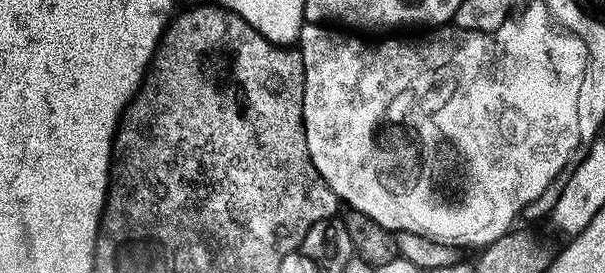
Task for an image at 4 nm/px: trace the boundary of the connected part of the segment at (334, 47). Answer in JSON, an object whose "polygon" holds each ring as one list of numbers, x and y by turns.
{"polygon":[[529,16,531,20,521,20,521,24,515,28,517,30,516,35,513,36,513,50,509,54,503,56,503,60,493,60,495,56,491,56,491,60,483,58,479,55,465,56,465,60,477,60,477,64,453,64,453,60,449,60,449,56,453,56,453,52,449,52,449,48,453,48,457,44,464,44,465,41,474,40,475,36,471,31,465,31,462,28,452,25,442,25,433,29,430,29,427,34,421,35,418,40,415,37,409,36,406,40,381,40,378,44,368,44,365,40,360,40,360,35,349,34,353,36,344,36,341,32,336,32,336,27,326,26,325,24,311,24,304,23,301,25,301,34,299,37,299,51,303,58,303,70,305,71,305,89,303,90,303,122,305,123,306,136,307,136,307,150,310,151,311,161,315,164,316,170,323,179,326,180,327,186,331,188,334,194,337,195,342,205,348,206,355,211,362,211,363,214,367,214,367,217,373,218,375,224,381,229,397,231,411,231,414,234,425,235,429,239,433,239,435,242,445,243,447,246,457,247,462,250,468,250,468,248,476,248,476,250,482,250,488,247,489,244,495,242,502,233,508,232,518,222,517,215,524,213,529,202,535,201,535,198,543,193,547,187,551,186,552,182,561,172,566,171,570,167,569,159,573,156,573,151,577,147,582,147,582,141,579,134,579,106,583,99,583,93,587,88,587,67,586,67,586,51,585,43,582,43,582,39,573,35,572,33,560,28,556,23,542,18,537,22,537,16,533,20,533,16]]}

